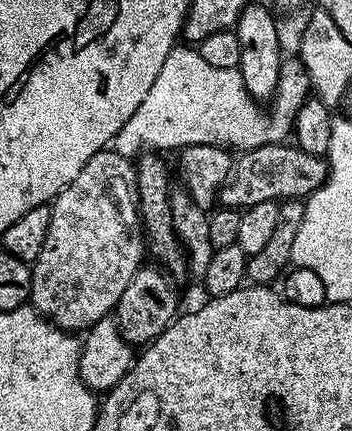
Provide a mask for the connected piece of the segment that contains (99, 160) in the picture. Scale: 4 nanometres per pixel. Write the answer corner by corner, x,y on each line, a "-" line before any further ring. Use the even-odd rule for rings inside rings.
107,147
92,155
92,159
84,163
84,171
80,171
80,175
76,175
76,179
72,179
72,183
68,183
68,187
54,198
50,205
48,239
44,239
44,247
32,263
29,304
59,329
85,331
100,319
111,316
120,295
124,295
124,287
132,283
136,271
143,264
142,256
145,258
148,253
138,204
135,162
112,150

